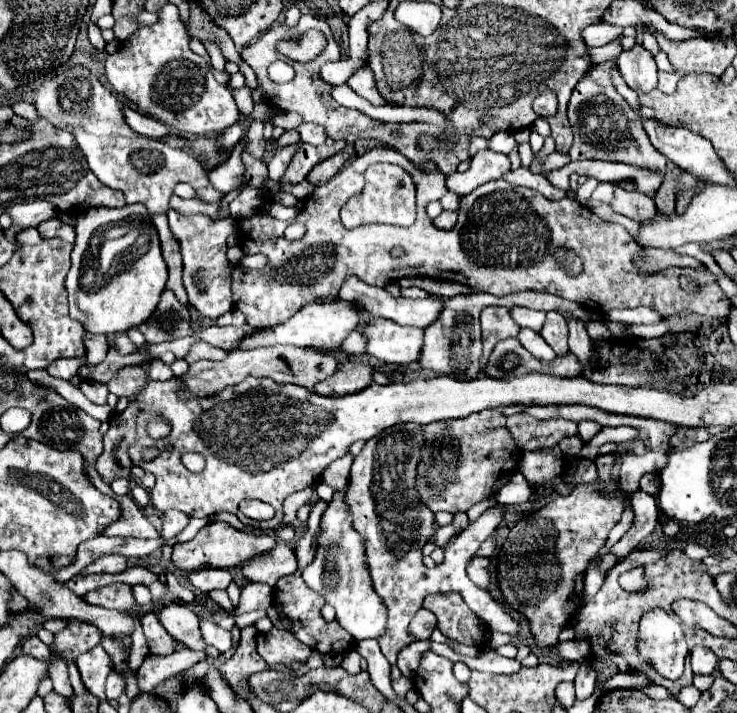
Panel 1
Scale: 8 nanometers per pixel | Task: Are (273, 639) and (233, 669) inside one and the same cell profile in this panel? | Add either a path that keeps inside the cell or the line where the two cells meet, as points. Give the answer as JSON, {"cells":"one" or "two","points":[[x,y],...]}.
{"cells":"two","points":[[259,633],[257,633],[255,639],[255,649],[258,651],[258,654],[260,654],[260,656],[263,658],[263,661],[266,661],[269,665]]}

